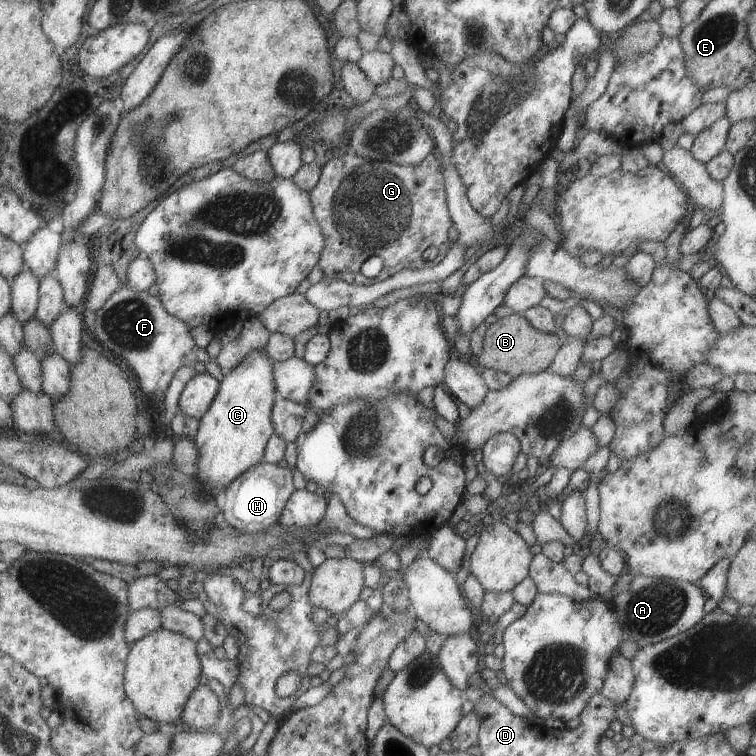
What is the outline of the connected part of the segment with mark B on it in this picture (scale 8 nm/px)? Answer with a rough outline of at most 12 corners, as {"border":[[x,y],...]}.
{"border":[[519,313],[485,330],[480,369],[545,371],[559,340]]}

